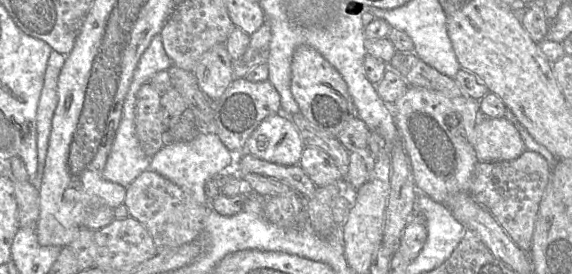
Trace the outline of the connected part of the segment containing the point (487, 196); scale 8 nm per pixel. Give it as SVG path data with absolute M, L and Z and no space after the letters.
M526 150L511 161L478 162L475 166L468 193L486 208L511 240L526 253L530 253L535 219L552 168L538 153Z

